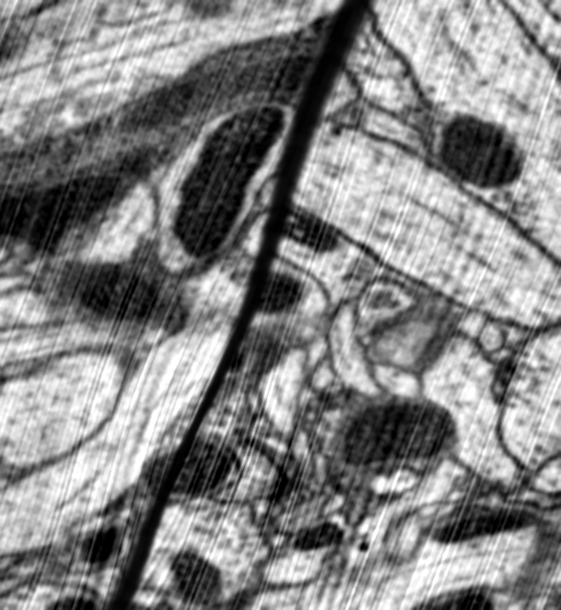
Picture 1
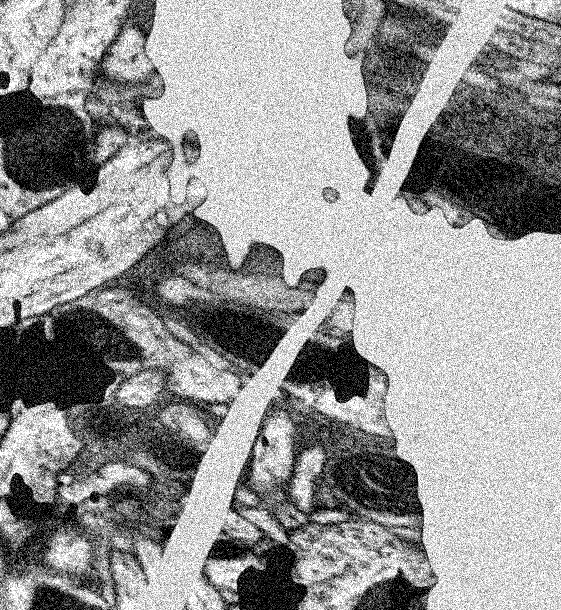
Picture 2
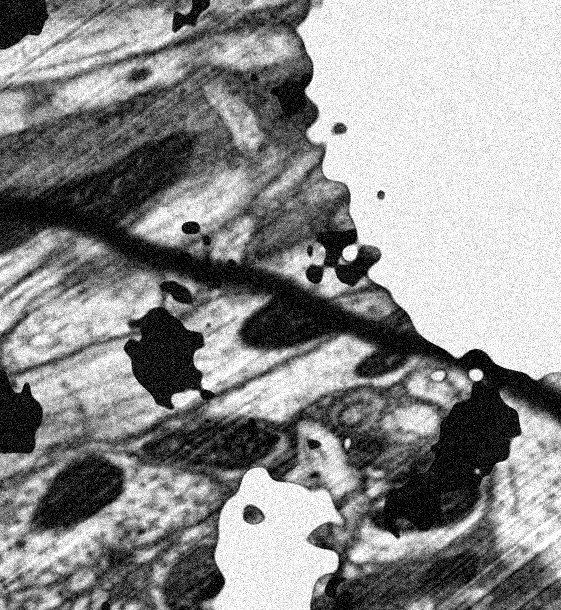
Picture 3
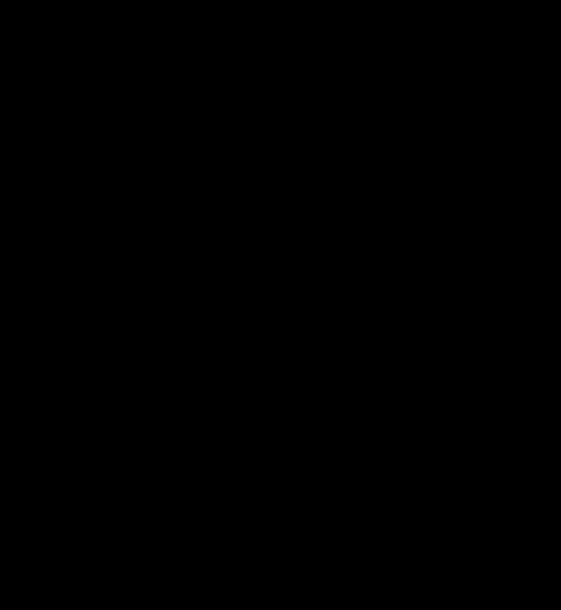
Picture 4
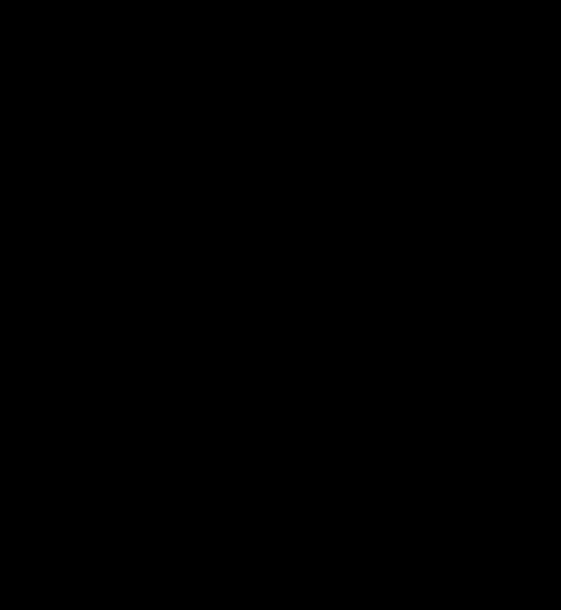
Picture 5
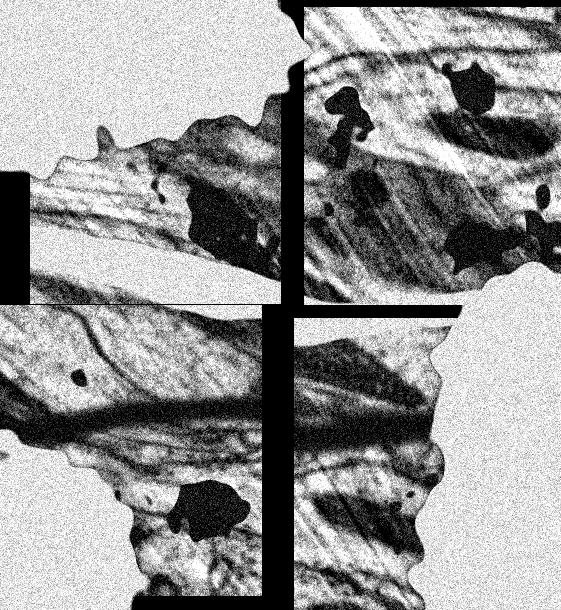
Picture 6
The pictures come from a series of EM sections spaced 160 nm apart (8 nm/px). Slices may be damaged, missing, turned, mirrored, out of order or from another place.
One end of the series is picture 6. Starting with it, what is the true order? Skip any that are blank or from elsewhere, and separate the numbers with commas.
6, 3, 2, 1

